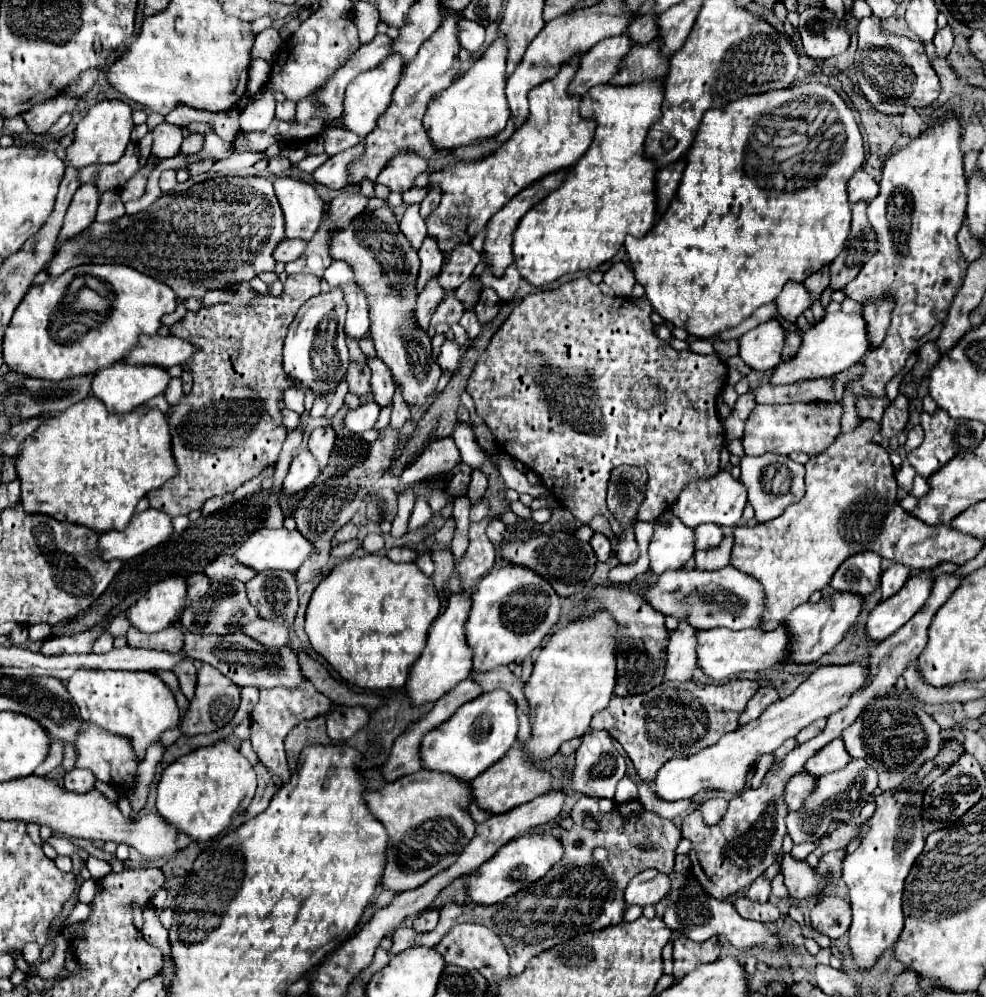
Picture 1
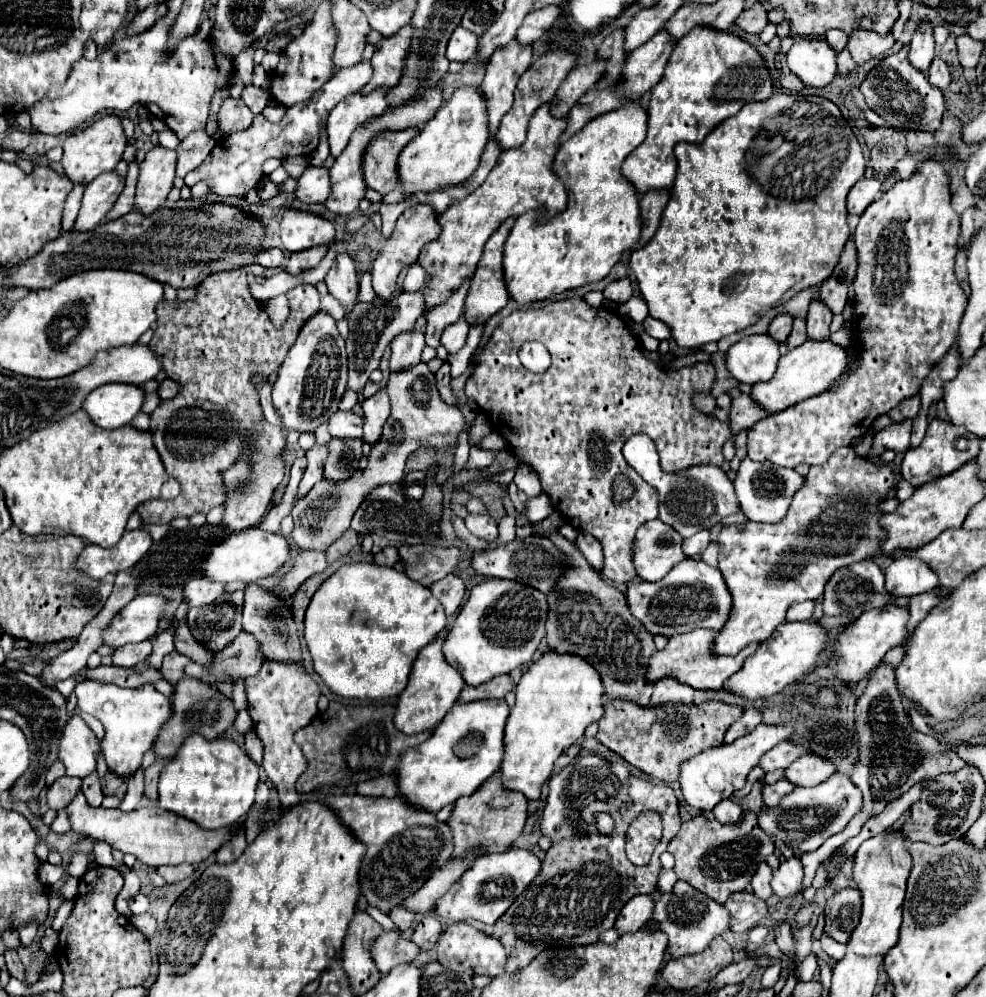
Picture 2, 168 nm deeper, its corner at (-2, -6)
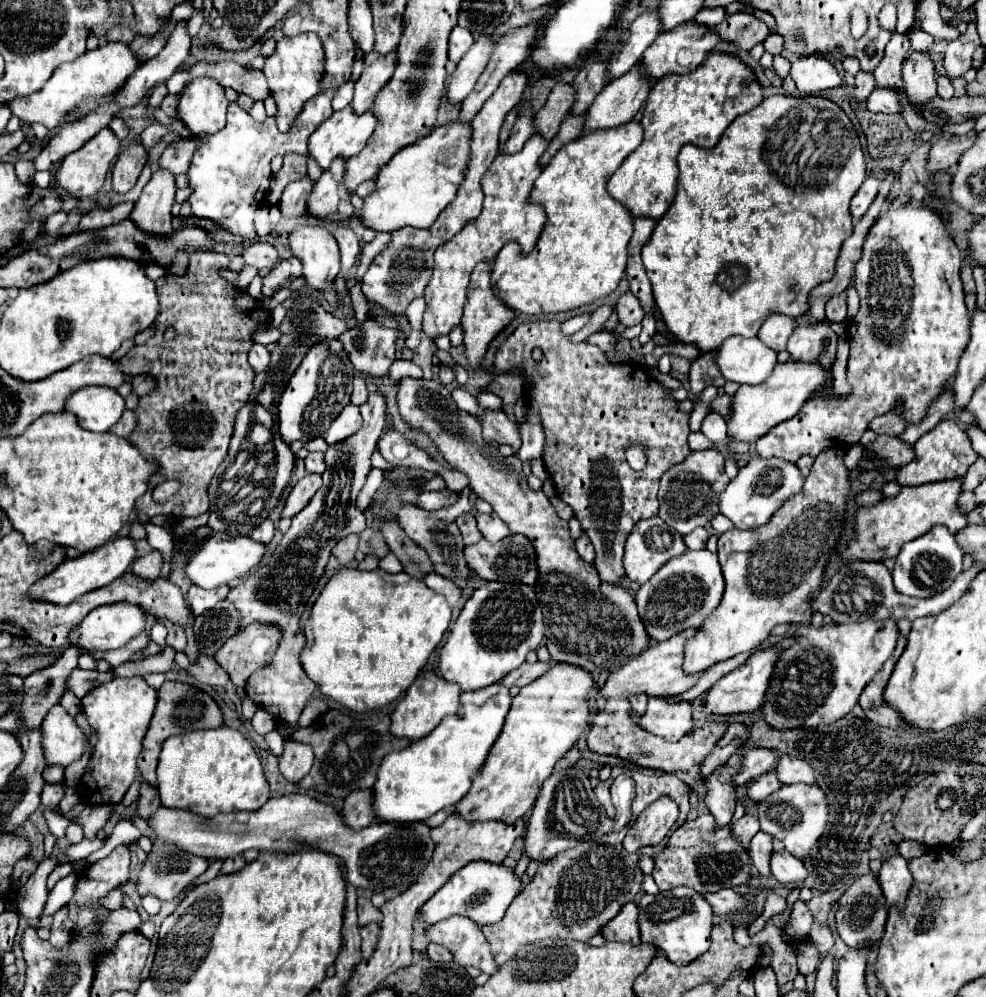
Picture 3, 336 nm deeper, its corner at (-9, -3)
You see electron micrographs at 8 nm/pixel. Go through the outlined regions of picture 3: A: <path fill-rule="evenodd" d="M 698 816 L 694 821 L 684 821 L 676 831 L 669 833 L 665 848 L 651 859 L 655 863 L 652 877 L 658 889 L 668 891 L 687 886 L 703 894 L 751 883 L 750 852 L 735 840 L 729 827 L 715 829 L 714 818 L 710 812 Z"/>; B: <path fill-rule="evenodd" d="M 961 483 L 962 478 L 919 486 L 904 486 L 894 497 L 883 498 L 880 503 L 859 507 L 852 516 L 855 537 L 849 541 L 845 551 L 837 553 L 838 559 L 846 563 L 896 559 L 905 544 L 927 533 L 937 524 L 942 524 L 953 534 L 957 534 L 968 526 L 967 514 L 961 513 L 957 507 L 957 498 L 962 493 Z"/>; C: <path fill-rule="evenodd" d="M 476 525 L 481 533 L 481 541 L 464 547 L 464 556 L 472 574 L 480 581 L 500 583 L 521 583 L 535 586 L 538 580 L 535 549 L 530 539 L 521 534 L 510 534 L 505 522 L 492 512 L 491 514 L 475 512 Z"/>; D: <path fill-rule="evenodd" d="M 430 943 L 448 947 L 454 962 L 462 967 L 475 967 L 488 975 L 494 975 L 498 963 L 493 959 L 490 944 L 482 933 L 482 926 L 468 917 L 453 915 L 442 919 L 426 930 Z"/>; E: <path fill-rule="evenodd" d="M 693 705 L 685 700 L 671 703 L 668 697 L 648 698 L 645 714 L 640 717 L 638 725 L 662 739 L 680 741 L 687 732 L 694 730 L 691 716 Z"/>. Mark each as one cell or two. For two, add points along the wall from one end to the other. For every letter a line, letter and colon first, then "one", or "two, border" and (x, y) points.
A: one
B: one
C: two, border (509, 533), (493, 543), (482, 538)
D: one
E: one

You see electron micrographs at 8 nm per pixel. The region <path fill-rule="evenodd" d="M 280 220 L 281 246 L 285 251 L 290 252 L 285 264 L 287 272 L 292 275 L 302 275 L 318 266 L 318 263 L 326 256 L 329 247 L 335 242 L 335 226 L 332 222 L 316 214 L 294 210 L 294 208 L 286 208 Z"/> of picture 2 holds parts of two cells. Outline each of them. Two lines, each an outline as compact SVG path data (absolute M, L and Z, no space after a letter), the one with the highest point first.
M286 208L280 217L282 247L290 253L335 242L332 222L316 214Z
M318 245L311 249L290 253L285 269L292 275L302 275L318 266L318 263L326 256L329 247L329 245Z

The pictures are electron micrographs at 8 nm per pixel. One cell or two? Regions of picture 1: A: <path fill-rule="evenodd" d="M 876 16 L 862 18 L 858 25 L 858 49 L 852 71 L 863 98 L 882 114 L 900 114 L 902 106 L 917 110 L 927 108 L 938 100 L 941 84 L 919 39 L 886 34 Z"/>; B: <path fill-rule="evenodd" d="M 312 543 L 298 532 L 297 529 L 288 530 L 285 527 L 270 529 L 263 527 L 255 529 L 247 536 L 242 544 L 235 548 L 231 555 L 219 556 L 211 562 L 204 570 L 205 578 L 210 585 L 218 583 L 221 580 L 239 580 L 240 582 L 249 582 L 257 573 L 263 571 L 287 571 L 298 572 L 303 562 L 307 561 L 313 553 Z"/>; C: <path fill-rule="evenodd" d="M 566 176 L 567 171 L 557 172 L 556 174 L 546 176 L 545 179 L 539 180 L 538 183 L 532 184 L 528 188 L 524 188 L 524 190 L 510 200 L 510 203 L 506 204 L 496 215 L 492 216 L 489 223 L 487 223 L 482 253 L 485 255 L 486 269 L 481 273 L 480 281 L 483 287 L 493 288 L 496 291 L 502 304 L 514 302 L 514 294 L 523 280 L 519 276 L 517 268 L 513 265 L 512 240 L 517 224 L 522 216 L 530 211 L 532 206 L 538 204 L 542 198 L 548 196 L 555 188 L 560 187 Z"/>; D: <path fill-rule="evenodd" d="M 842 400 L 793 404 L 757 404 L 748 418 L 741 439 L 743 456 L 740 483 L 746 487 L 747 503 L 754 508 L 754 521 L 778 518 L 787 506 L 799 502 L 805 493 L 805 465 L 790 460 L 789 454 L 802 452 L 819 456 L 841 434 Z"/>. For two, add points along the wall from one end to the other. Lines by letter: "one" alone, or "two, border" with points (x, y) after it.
A: one
B: two, border (231, 555), (236, 562), (251, 568), (256, 573)
C: two, border (512, 265), (501, 276), (494, 276), (486, 268)
D: two, border (745, 455), (761, 455), (770, 452), (788, 456)

